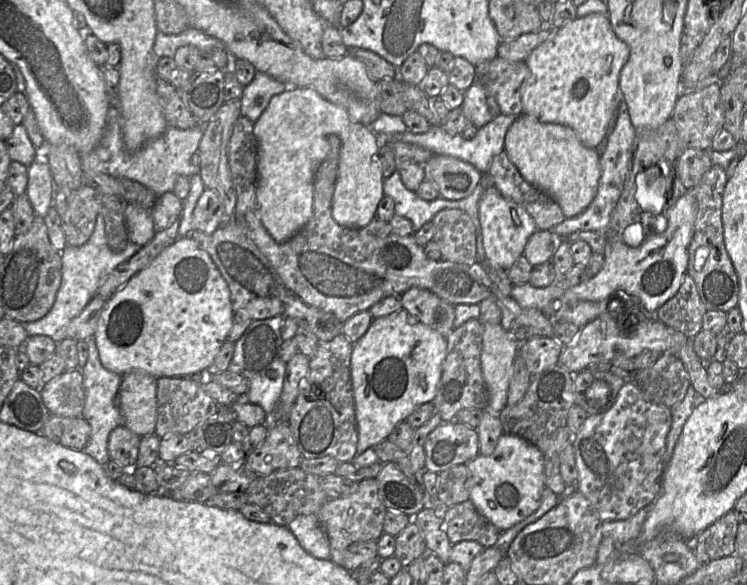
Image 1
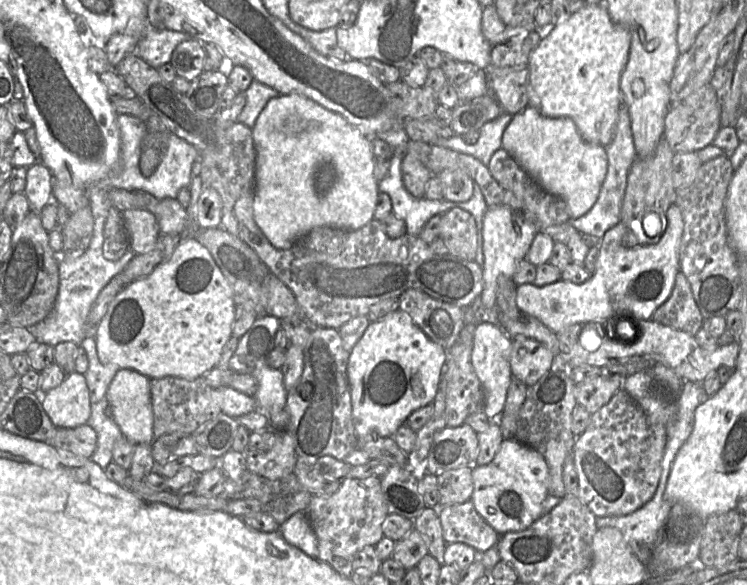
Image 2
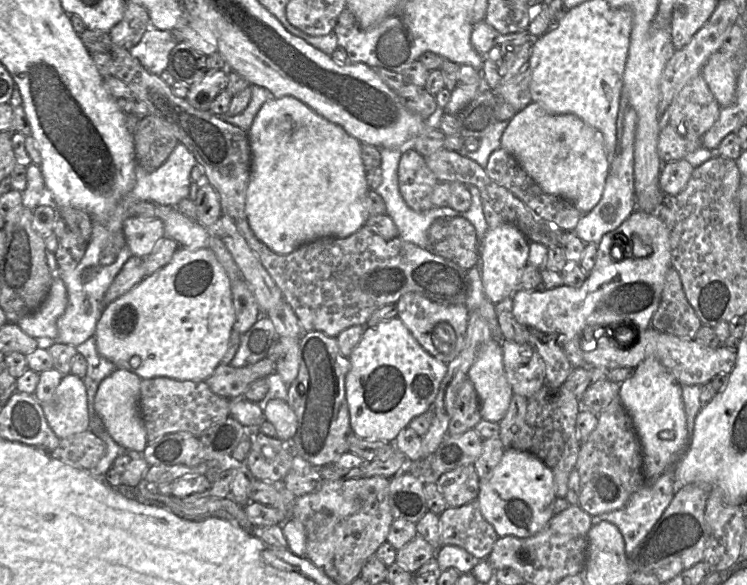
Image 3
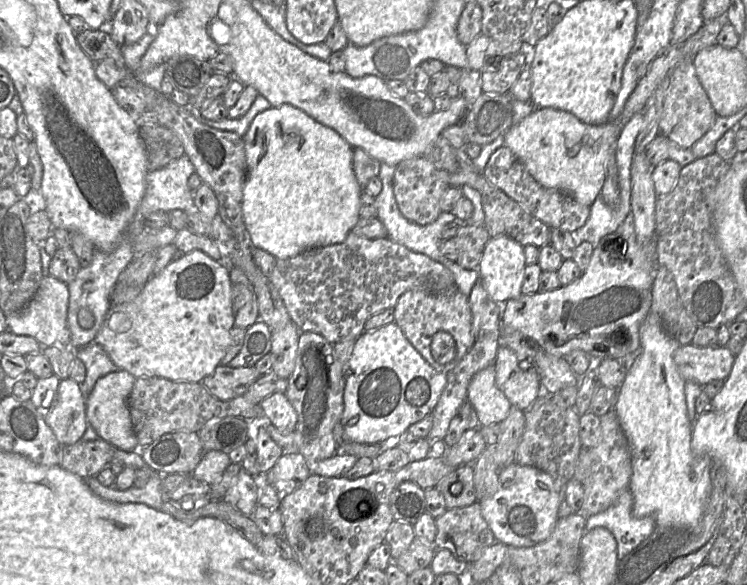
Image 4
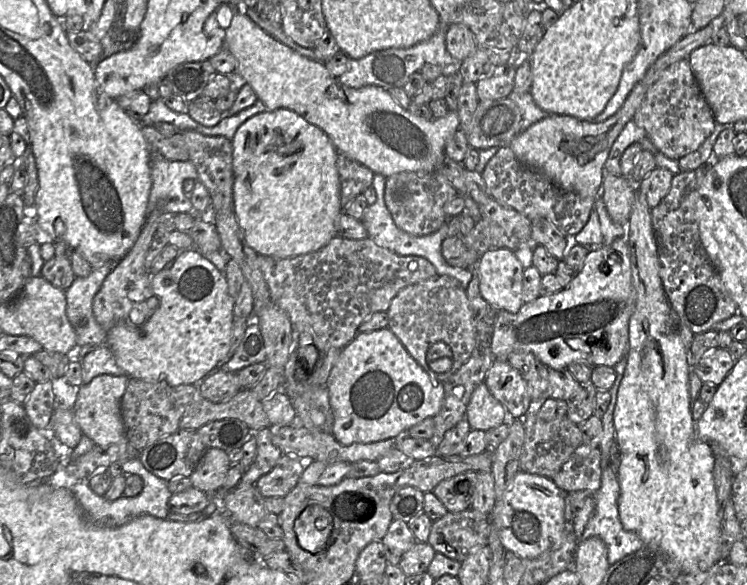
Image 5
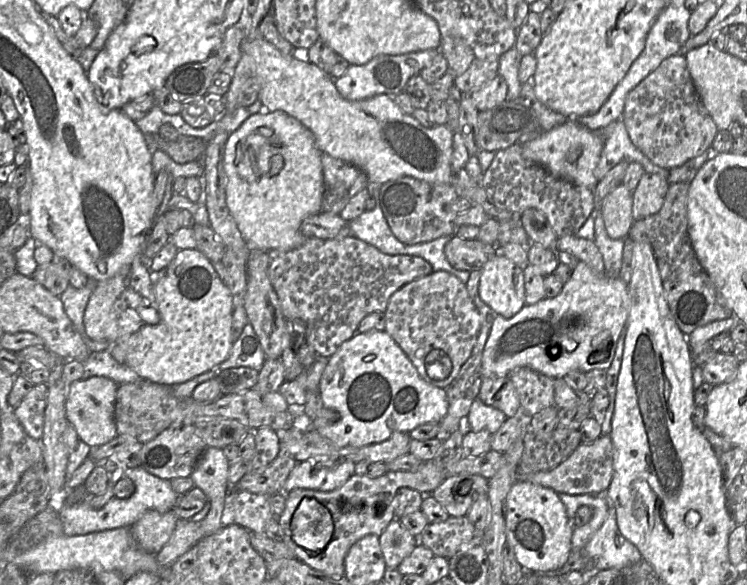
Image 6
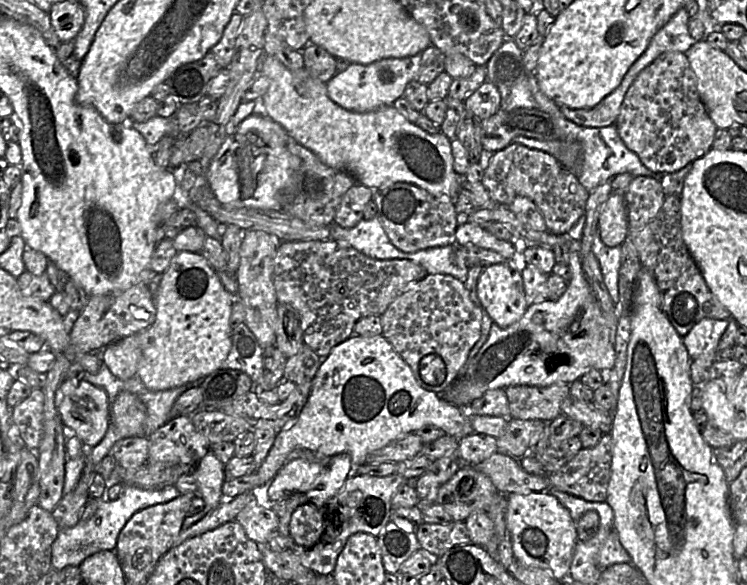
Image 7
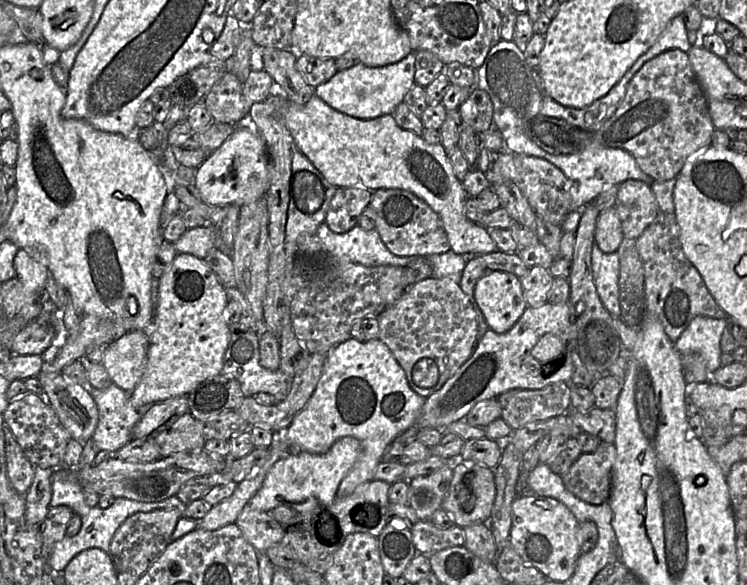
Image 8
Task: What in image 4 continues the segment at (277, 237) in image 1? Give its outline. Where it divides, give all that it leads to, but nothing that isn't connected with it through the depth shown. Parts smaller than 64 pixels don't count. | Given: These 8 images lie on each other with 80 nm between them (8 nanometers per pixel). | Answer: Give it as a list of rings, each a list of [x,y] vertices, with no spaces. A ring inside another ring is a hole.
[[[290,104],[258,113],[243,136],[247,177],[242,212],[253,246],[278,259],[345,241],[360,217],[363,192],[353,172],[353,148],[333,129]]]

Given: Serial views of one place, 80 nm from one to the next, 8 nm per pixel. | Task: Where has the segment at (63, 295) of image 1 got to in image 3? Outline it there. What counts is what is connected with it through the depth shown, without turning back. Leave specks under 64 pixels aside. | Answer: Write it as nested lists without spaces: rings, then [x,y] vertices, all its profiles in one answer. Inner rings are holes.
[[[92,221],[92,234],[86,252],[76,268],[69,272],[54,273],[65,284],[68,303],[65,312],[57,322],[58,335],[54,340],[36,339],[39,348],[49,349],[52,344],[61,343],[78,347],[80,344],[95,335],[97,323],[104,311],[103,298],[114,278],[121,271],[124,264],[134,256],[127,244],[120,250],[114,263],[104,265],[101,263],[101,253],[108,238],[109,231],[100,222]]]

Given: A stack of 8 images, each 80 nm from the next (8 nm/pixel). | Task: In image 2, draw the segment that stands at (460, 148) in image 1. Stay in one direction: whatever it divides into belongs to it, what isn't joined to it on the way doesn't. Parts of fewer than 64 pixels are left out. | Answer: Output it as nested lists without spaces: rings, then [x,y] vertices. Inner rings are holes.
[[[502,113],[496,119],[486,122],[479,130],[479,138],[475,144],[466,144],[460,135],[454,135],[448,139],[438,138],[435,145],[471,155],[488,166],[492,155],[501,148],[503,132],[512,116]]]

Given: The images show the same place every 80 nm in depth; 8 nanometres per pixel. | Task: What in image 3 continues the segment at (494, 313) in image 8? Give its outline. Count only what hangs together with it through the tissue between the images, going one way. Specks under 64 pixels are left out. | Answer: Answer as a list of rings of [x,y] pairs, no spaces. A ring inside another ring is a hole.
[[[501,224],[495,228],[488,228],[480,242],[479,270],[486,297],[496,304],[520,288],[520,279],[525,265],[528,263],[529,240],[514,225]]]

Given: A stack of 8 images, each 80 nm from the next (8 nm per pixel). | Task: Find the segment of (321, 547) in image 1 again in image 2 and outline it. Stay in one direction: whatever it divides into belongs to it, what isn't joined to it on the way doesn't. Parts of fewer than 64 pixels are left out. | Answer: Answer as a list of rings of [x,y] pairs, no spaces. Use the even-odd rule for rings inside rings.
[[[306,512],[294,513],[280,525],[279,531],[289,544],[297,547],[306,555],[317,559],[317,537]]]

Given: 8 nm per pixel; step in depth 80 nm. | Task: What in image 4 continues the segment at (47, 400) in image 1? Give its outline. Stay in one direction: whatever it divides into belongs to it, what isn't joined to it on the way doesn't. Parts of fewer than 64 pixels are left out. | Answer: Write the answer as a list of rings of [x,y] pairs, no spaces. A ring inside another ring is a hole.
[[[70,378],[60,380],[56,400],[44,420],[62,446],[81,440],[88,421],[80,384]]]

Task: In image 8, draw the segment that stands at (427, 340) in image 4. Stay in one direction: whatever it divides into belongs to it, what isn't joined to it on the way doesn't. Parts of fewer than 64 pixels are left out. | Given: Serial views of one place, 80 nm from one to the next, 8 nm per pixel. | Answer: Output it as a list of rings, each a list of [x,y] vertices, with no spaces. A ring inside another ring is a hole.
[[[430,277],[410,286],[401,297],[379,315],[379,337],[404,369],[407,381],[417,394],[428,397],[469,359],[478,342],[478,322],[467,295],[455,281]]]

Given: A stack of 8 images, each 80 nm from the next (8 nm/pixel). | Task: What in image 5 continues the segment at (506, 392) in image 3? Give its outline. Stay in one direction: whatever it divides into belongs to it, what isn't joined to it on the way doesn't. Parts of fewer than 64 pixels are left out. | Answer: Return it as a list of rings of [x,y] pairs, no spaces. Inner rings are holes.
[[[479,384],[470,399],[466,418],[472,430],[488,431],[508,420],[508,412],[489,391],[486,384]]]

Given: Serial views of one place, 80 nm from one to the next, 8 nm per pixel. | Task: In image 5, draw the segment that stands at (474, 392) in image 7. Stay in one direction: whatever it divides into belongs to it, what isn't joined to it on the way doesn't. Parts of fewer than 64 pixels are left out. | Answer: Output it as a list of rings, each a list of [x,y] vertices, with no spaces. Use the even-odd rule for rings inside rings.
[[[626,227],[626,233],[623,236],[615,239],[610,245],[604,245],[602,243],[601,246],[587,247],[587,248],[590,248],[590,251],[589,251],[586,259],[585,259],[584,267],[581,269],[581,271],[579,271],[577,273],[575,278],[565,288],[563,288],[561,291],[559,291],[555,294],[552,294],[552,295],[539,296],[537,299],[535,299],[532,302],[524,303],[522,305],[522,307],[519,309],[519,311],[516,312],[516,313],[511,313],[511,312],[508,312],[506,310],[500,310],[500,311],[497,312],[496,320],[495,320],[495,324],[494,324],[494,331],[493,331],[493,335],[492,335],[492,341],[491,341],[491,350],[492,350],[496,360],[507,360],[508,356],[513,352],[530,352],[530,353],[533,353],[548,368],[555,369],[555,370],[561,370],[561,369],[566,369],[571,363],[577,362],[577,361],[585,362],[592,367],[600,366],[600,365],[614,367],[622,358],[626,357],[627,352],[628,352],[628,347],[629,347],[629,333],[628,333],[628,331],[629,331],[629,320],[630,320],[631,315],[634,312],[635,302],[636,302],[636,294],[635,294],[634,287],[633,287],[633,282],[632,282],[631,250],[630,250],[629,238],[628,238],[628,234],[627,234],[627,227]]]

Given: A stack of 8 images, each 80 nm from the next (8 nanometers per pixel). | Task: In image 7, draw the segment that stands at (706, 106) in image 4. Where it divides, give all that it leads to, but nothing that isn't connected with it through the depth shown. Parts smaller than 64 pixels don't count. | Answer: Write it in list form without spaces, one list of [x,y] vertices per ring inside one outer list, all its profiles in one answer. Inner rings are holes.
[[[678,51],[661,54],[638,74],[624,96],[615,126],[643,165],[663,174],[703,157],[712,149],[717,130],[700,98],[688,57]]]

